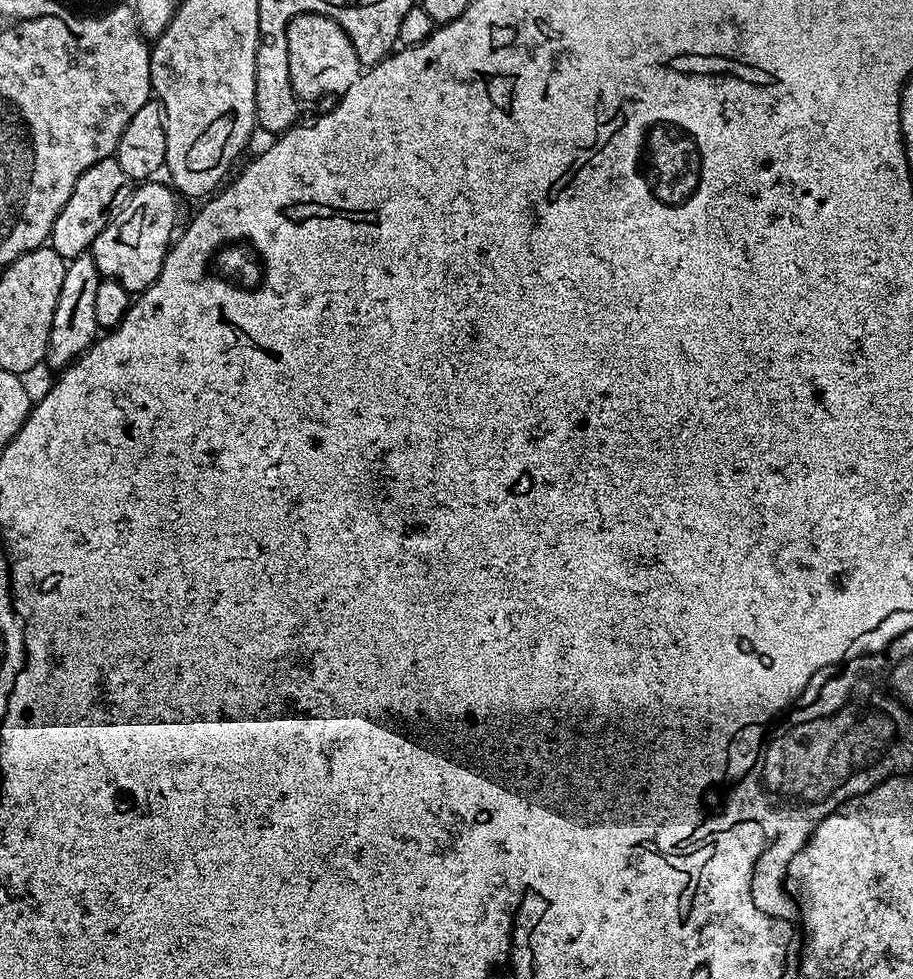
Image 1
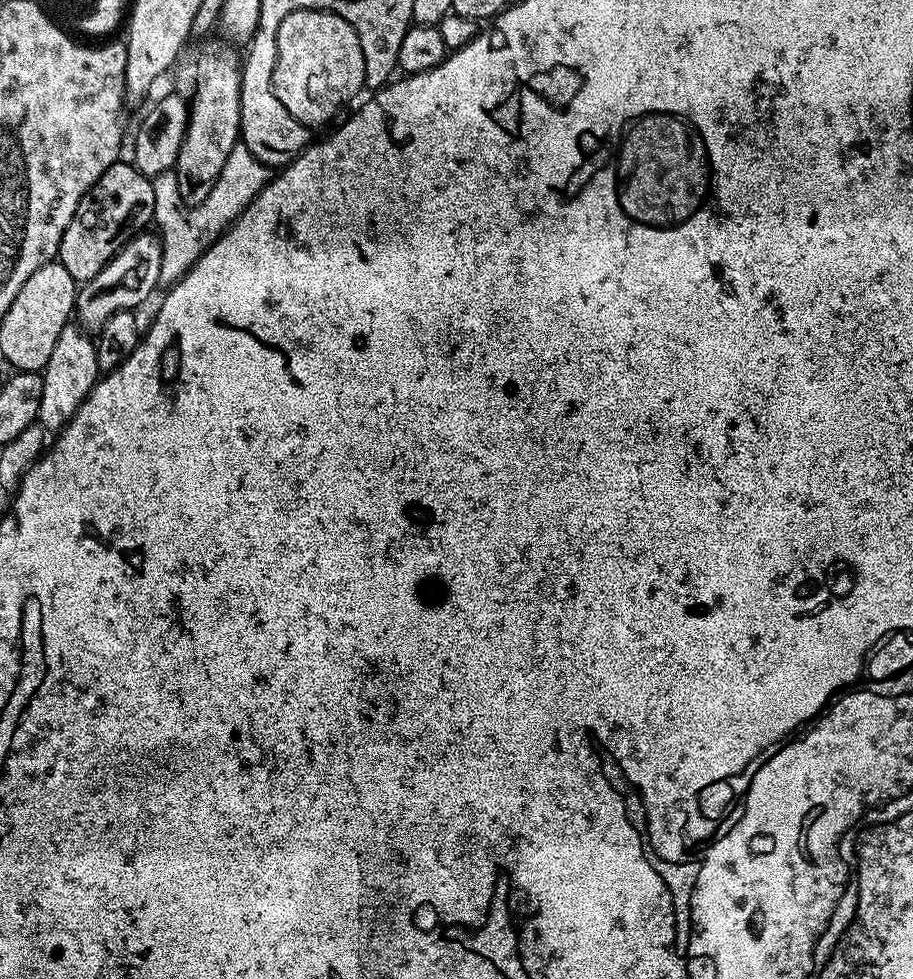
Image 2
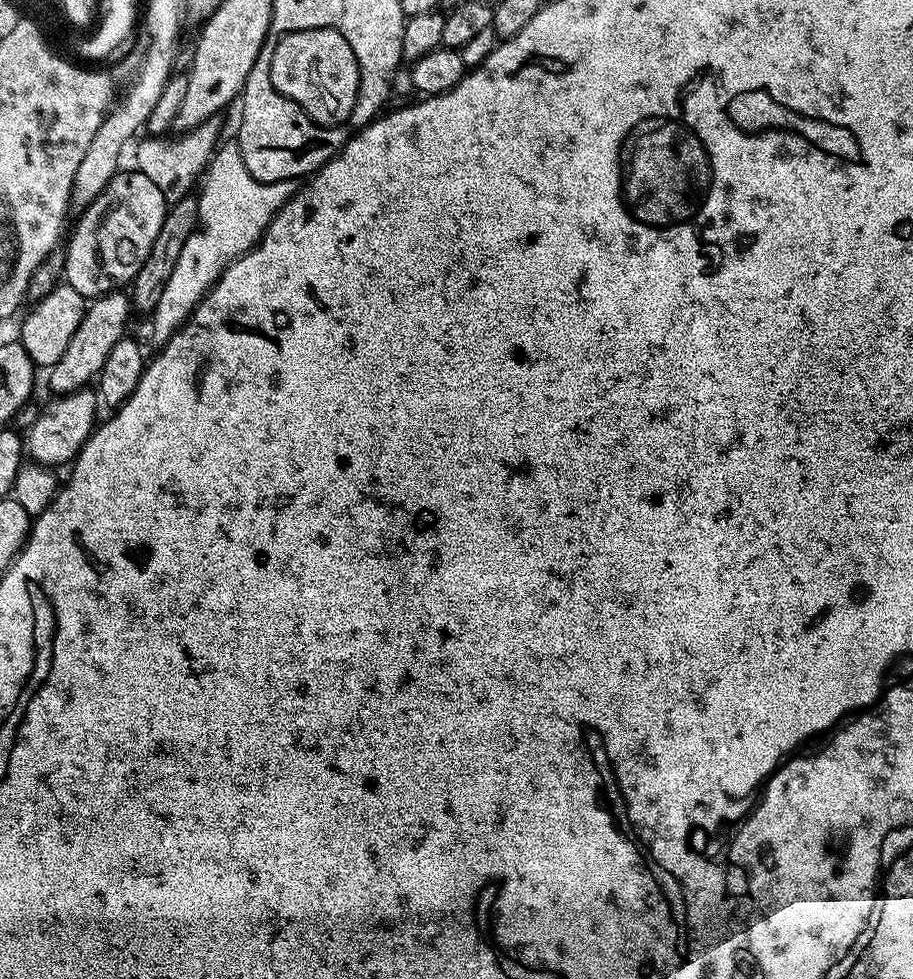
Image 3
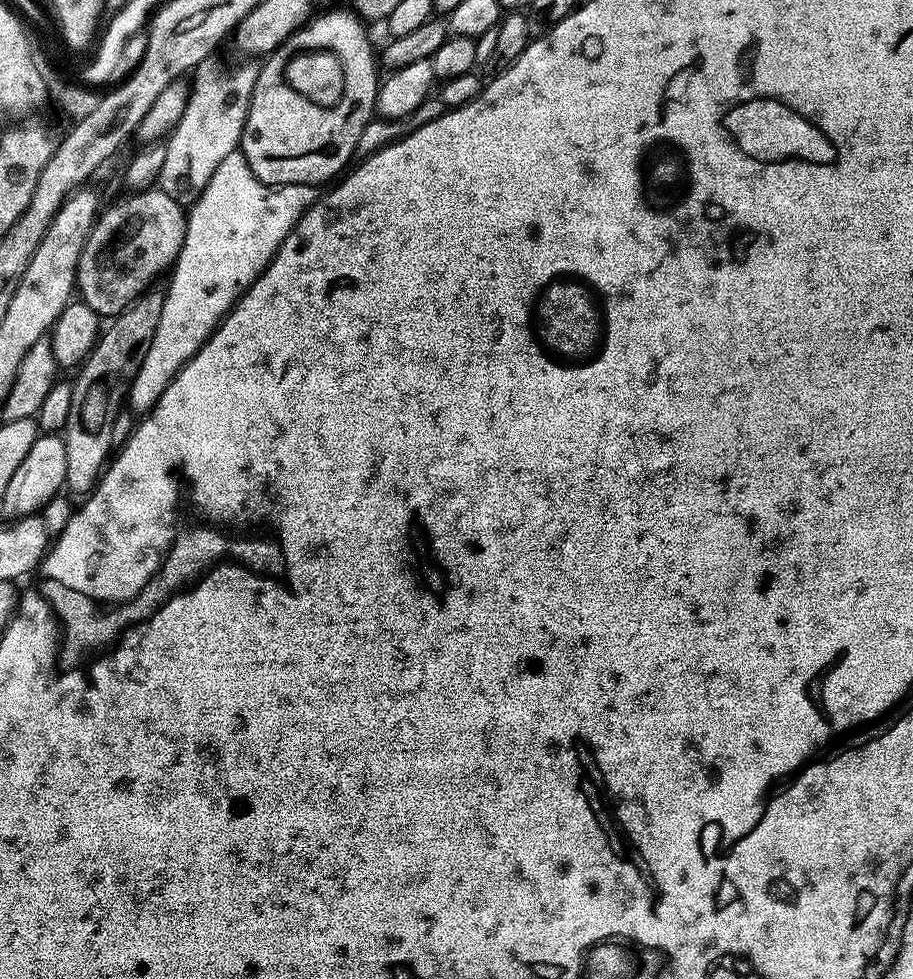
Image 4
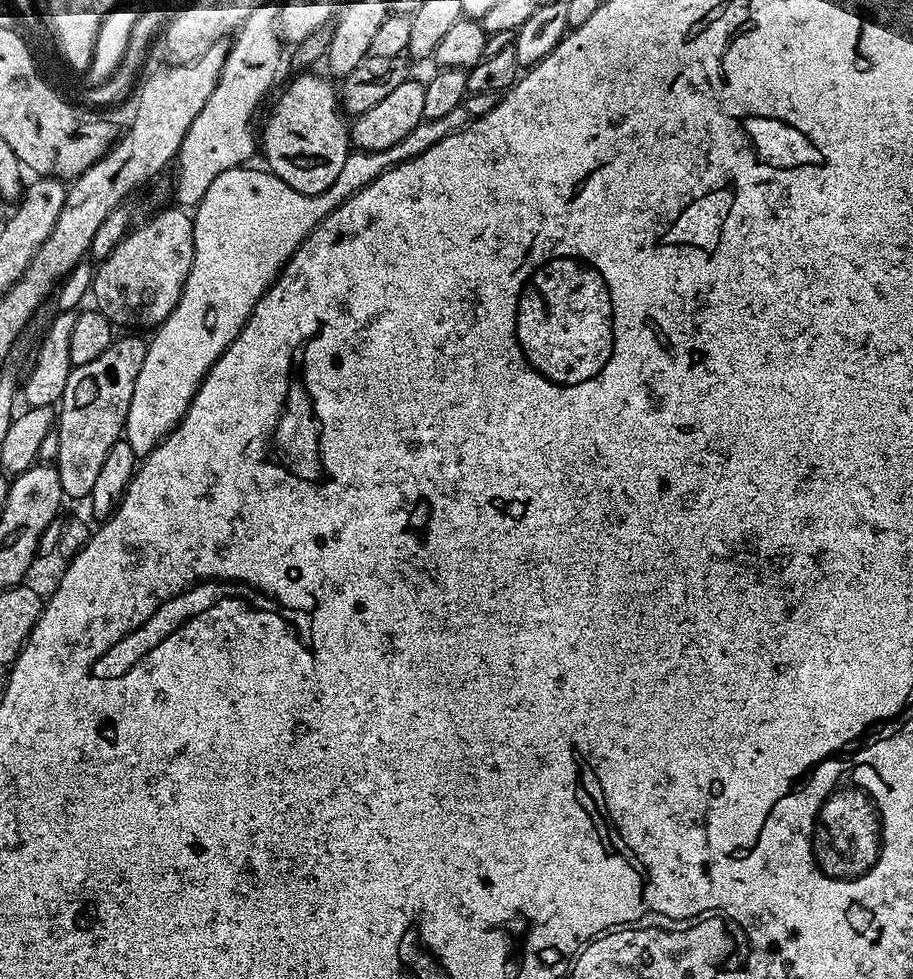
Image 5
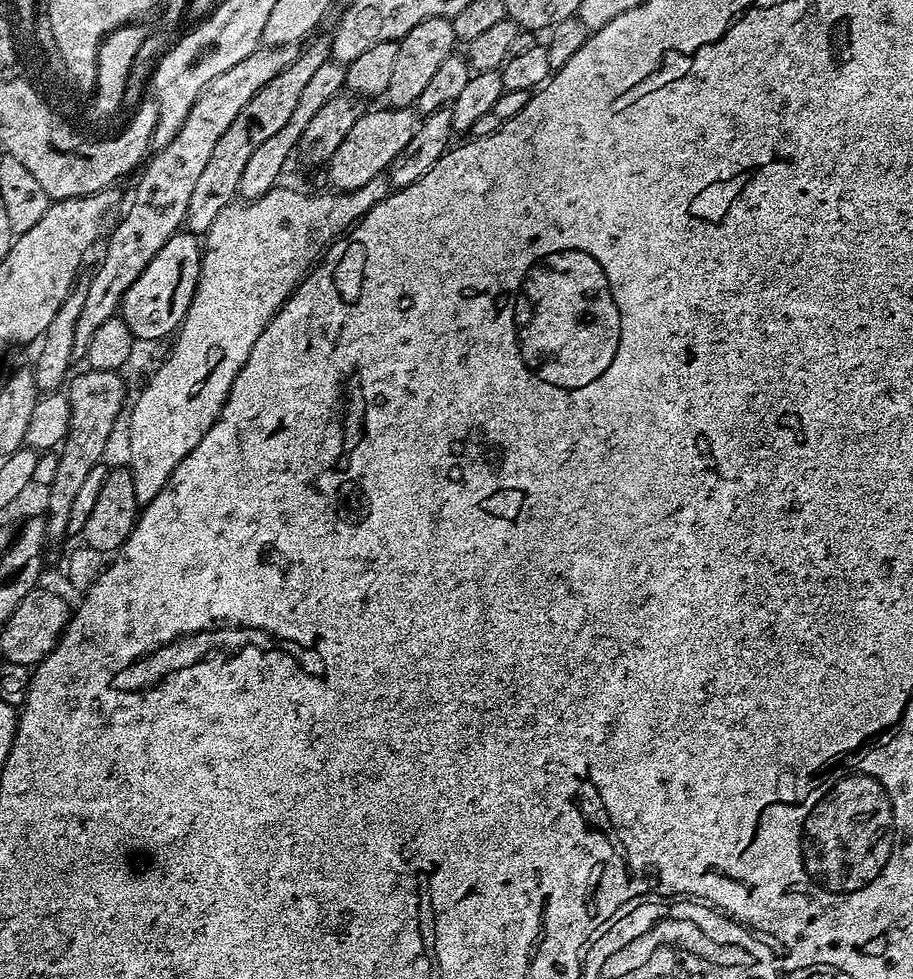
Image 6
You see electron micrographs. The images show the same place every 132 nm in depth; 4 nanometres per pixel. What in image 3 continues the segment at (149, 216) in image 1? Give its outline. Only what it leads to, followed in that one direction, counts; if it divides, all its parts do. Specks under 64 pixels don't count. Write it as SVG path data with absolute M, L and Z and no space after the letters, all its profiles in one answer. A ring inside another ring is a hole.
M117 290L95 297L85 307L82 322L78 322L78 330L74 330L74 338L70 338L66 346L66 354L62 354L62 358L58 358L58 362L47 369L49 393L65 396L67 392L91 385L100 375L110 350L126 336L124 327L128 324L128 312L132 311L132 301L127 291Z

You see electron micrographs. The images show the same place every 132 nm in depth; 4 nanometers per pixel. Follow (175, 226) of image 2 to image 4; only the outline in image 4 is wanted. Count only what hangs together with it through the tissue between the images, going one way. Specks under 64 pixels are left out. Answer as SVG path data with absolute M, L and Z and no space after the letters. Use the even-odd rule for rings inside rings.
M239 150L231 152L218 164L210 182L194 202L194 214L187 215L186 238L179 258L170 272L172 281L164 292L162 318L158 318L154 342L150 342L150 350L146 350L146 358L142 358L142 366L137 368L136 376L128 389L126 400L129 405L132 403L130 408L133 413L147 414L152 411L181 366L211 338L221 320L231 312L232 305L264 272L282 242L304 216L305 210L314 205L316 201L314 192L311 184L273 186L262 183L250 170L249 164L245 162L244 153Z

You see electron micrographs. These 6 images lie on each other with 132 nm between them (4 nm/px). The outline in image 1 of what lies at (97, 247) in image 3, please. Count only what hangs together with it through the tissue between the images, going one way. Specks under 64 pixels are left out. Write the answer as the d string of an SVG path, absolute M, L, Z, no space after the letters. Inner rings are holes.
M115 155L107 156L102 162L94 162L94 166L87 168L82 178L74 182L74 190L70 198L66 198L66 206L62 206L58 218L54 218L50 237L51 248L65 262L73 260L75 256L85 255L91 249L94 238L98 238L98 234L106 230L113 216L132 197L133 191L134 181L124 173L122 166L118 166Z

